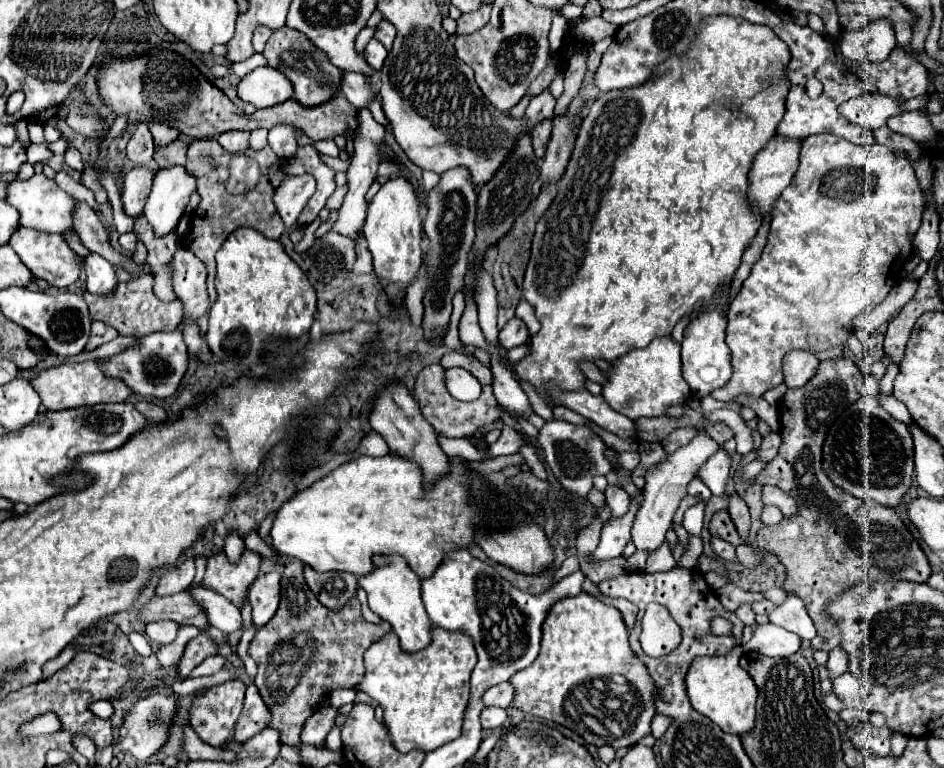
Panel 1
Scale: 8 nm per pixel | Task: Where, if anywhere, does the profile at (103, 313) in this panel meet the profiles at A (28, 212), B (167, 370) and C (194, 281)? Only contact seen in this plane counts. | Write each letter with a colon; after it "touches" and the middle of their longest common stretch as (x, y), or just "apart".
A: apart
B: touches (160, 331)
C: touches (183, 307)

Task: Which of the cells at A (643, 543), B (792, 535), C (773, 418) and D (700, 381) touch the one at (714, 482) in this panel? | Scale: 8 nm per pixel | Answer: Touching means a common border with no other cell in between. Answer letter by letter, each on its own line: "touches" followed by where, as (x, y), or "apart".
A: touches (707, 460)
B: apart
C: apart
D: apart

